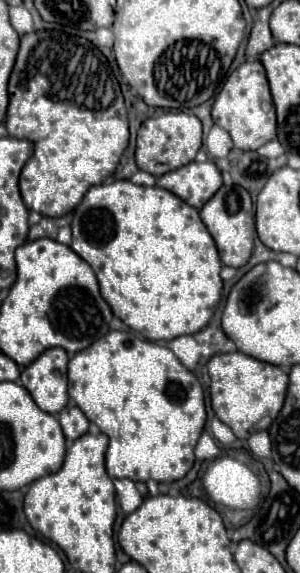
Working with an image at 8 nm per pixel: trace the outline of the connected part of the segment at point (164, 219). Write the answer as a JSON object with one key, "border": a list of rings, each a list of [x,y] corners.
{"border":[[[113,180],[113,182],[107,182],[107,184],[99,184],[99,186],[91,186],[87,190],[87,194],[83,196],[81,204],[75,208],[75,214],[73,214],[73,222],[71,222],[71,228],[73,228],[73,242],[71,242],[71,248],[93,268],[93,272],[97,274],[97,280],[99,280],[99,286],[101,286],[101,296],[107,300],[107,304],[111,306],[113,314],[117,318],[121,318],[131,330],[147,336],[147,340],[173,340],[177,336],[183,336],[183,334],[195,334],[199,332],[207,322],[209,318],[213,316],[215,312],[215,306],[219,304],[219,298],[221,298],[221,288],[223,288],[223,280],[219,276],[221,272],[221,260],[217,256],[217,246],[211,238],[211,234],[207,232],[199,212],[185,204],[181,198],[173,196],[173,192],[165,190],[165,188],[159,188],[159,186],[137,186],[133,184],[131,180]]]}

